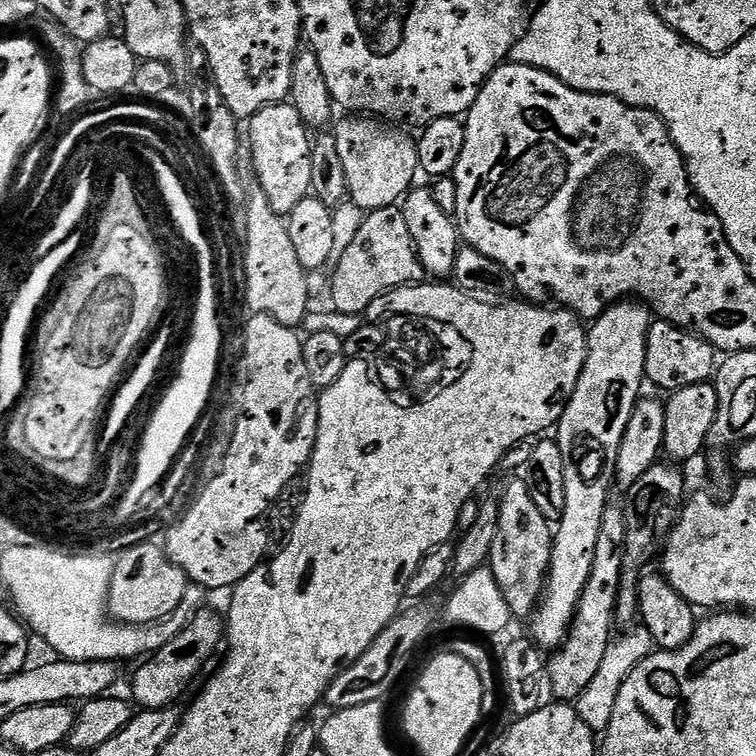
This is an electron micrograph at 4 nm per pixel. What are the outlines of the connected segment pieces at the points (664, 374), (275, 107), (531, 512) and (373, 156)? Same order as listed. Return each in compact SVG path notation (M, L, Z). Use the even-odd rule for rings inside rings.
M653 319L646 342L646 366L644 375L649 385L661 388L664 394L682 390L686 386L707 384L718 367L718 352L708 340L695 332L669 324L667 320Z
M290 102L262 106L262 110L247 117L246 124L246 148L252 151L252 168L260 183L257 184L259 191L266 194L274 211L281 214L292 212L294 206L298 206L298 202L305 200L312 191L310 154L313 137L308 125Z
M516 478L504 488L504 493L498 496L500 502L500 517L498 518L498 534L494 538L490 567L494 578L498 582L498 590L502 590L502 598L506 598L506 606L510 606L513 617L531 617L540 604L540 597L544 595L544 581L548 579L548 567L552 557L553 525L534 506L534 498L530 498L530 490L524 485L523 479Z
M346 116L346 119L334 129L342 166L346 170L349 195L351 201L359 208L369 212L374 209L393 207L413 187L415 183L413 180L419 173L417 141L407 134L410 135L399 127L368 116Z

